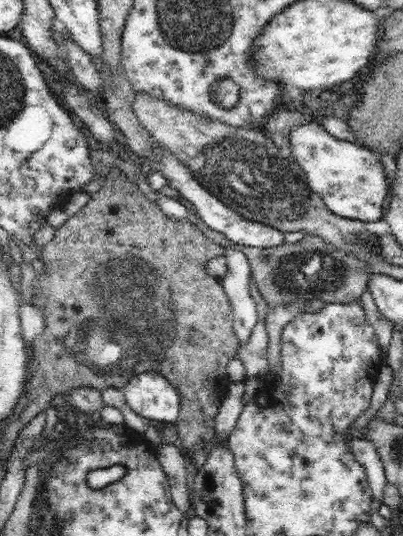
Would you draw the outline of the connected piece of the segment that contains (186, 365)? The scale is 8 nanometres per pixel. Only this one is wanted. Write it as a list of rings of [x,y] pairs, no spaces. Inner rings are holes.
[[[110,167],[112,172],[106,174],[106,179],[100,190],[90,194],[90,199],[85,207],[74,214],[58,229],[52,241],[41,248],[41,254],[35,255],[35,259],[42,262],[42,274],[37,274],[33,280],[38,285],[38,292],[35,293],[32,306],[39,309],[44,316],[43,332],[32,344],[33,363],[36,363],[34,370],[38,370],[38,376],[42,374],[44,384],[56,394],[66,393],[78,386],[89,386],[100,391],[114,387],[123,391],[130,378],[137,376],[140,372],[154,371],[161,373],[170,382],[176,391],[179,392],[181,401],[179,404],[179,415],[175,421],[179,440],[184,448],[192,452],[198,442],[203,442],[205,448],[209,448],[215,442],[217,432],[214,429],[214,419],[218,414],[221,405],[221,398],[224,390],[231,385],[226,373],[226,364],[231,358],[236,358],[239,347],[239,340],[233,329],[233,316],[231,305],[228,301],[220,281],[210,277],[205,272],[208,262],[224,254],[222,246],[215,244],[204,235],[195,224],[190,223],[187,218],[176,220],[166,216],[158,204],[144,197],[136,183],[130,181],[122,171]]]

